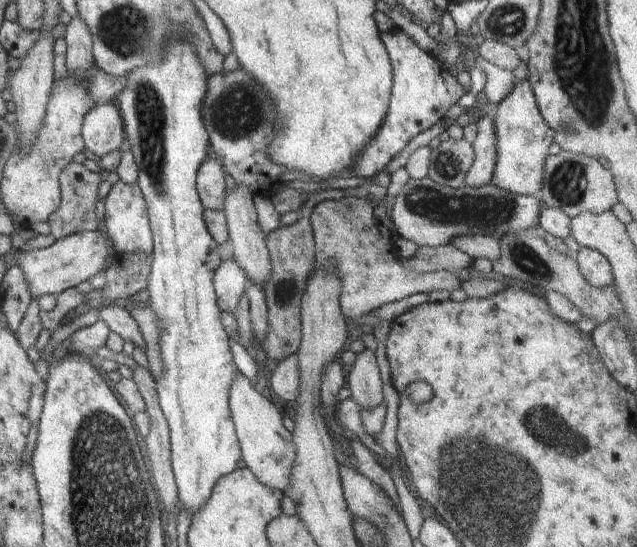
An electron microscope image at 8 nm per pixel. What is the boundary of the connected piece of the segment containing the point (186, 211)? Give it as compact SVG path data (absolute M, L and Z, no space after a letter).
M172 40L166 44L166 47L160 52L160 59L146 64L143 68L137 68L130 71L126 76L124 90L118 95L116 99L116 106L123 118L124 130L126 135L126 144L134 155L135 163L138 167L138 181L137 185L141 188L146 206L148 209L148 216L150 219L150 228L152 229L154 239L154 250L152 251L152 264L150 265L150 272L148 277L148 291L149 291L149 305L156 313L158 319L159 330L159 345L161 352L161 359L164 363L163 375L156 381L156 390L159 398L159 403L163 413L165 414L169 429L170 429L170 460L172 461L172 470L176 479L176 486L178 487L178 497L183 501L183 509L189 509L193 516L196 511L209 499L215 482L223 476L230 474L237 469L237 463L242 459L240 450L240 443L236 434L235 426L230 412L229 394L230 385L234 377L238 373L237 366L233 361L231 350L229 349L229 337L223 324L221 323L222 311L217 305L216 291L214 288L214 271L219 267L219 245L211 237L207 226L203 219L203 210L201 200L198 196L196 188L196 175L199 166L209 157L207 155L207 145L209 144L209 136L207 135L203 120L201 106L203 98L206 95L206 85L208 77L206 71L198 60L196 51L190 42L186 40Z

